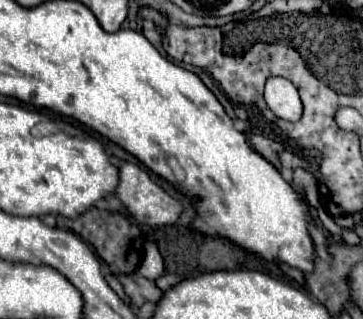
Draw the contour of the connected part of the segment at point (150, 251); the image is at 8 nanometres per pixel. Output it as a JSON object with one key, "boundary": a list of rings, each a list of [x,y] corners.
{"boundary":[[[146,242],[146,254],[138,268],[138,274],[155,281],[164,274],[164,262],[159,247],[152,242]]]}

